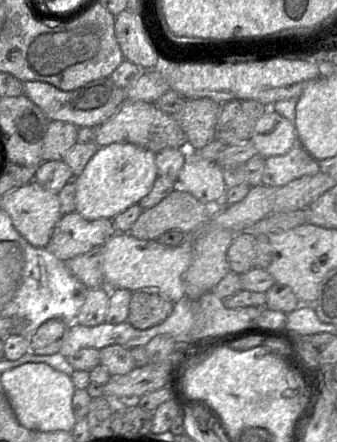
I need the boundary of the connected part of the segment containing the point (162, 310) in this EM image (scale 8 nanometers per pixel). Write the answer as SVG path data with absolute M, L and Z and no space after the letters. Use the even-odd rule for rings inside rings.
M156 289L132 291L127 321L145 330L165 321L173 308L174 302Z

